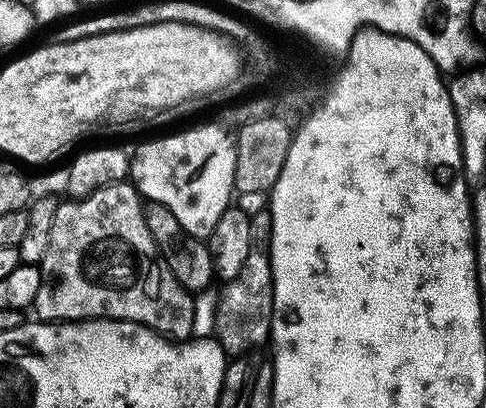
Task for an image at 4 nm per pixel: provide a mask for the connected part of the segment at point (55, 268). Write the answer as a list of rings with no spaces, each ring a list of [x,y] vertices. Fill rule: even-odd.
[[[127,180],[119,181],[118,183],[114,183],[113,185],[107,185],[106,187],[102,187],[98,191],[94,191],[88,197],[82,197],[79,199],[68,199],[60,204],[58,207],[58,211],[54,215],[54,227],[50,227],[50,243],[46,247],[46,255],[40,261],[40,286],[38,287],[38,295],[36,296],[36,304],[34,306],[34,313],[39,320],[42,321],[93,321],[94,319],[98,319],[99,317],[108,317],[112,321],[133,321],[134,323],[138,323],[139,325],[145,325],[146,327],[150,327],[154,330],[155,333],[163,333],[164,336],[172,338],[174,341],[186,341],[189,340],[193,336],[192,328],[194,327],[194,315],[195,315],[195,303],[193,301],[193,294],[189,292],[189,290],[183,289],[178,283],[178,279],[173,275],[170,271],[170,267],[165,263],[163,257],[160,256],[160,248],[154,243],[154,239],[150,235],[150,231],[148,230],[148,218],[144,216],[144,207],[145,202],[142,200],[139,193],[136,192],[136,186],[129,183]]]

